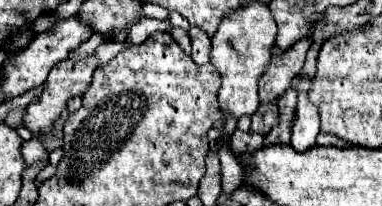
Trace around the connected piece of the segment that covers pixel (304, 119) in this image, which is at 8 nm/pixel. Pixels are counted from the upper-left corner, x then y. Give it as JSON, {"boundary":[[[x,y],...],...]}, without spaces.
{"boundary":[[[295,77],[291,87],[297,89],[297,93],[299,93],[297,115],[295,115],[293,133],[291,133],[291,145],[297,151],[307,151],[307,149],[315,147],[315,139],[319,135],[319,111],[315,109],[315,105],[311,105],[311,101],[307,97],[307,89],[311,87],[309,79]]]}

